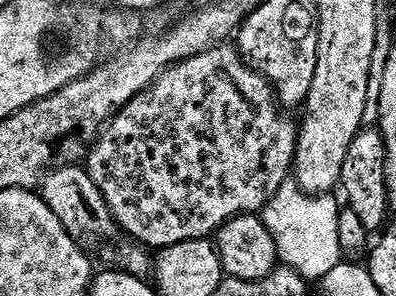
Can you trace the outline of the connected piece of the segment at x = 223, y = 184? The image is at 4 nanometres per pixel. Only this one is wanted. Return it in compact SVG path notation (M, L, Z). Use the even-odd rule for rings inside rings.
M226 46L205 49L187 60L181 60L179 64L173 64L161 76L157 76L153 84L148 85L136 98L132 98L132 102L128 102L128 106L124 106L121 112L102 129L84 161L86 171L90 173L92 182L96 182L100 194L104 194L119 229L123 233L127 232L130 235L127 237L133 238L147 249L157 250L176 246L185 240L205 240L213 237L218 229L223 228L233 216L261 213L268 201L276 194L276 190L280 190L282 183L291 177L294 151L298 145L299 125L295 121L293 124L285 116L287 113L283 111L276 99L274 86L265 76L250 74L246 85L238 89L238 84L230 72L247 71L248 65L233 47L230 47L231 49L224 47Z

